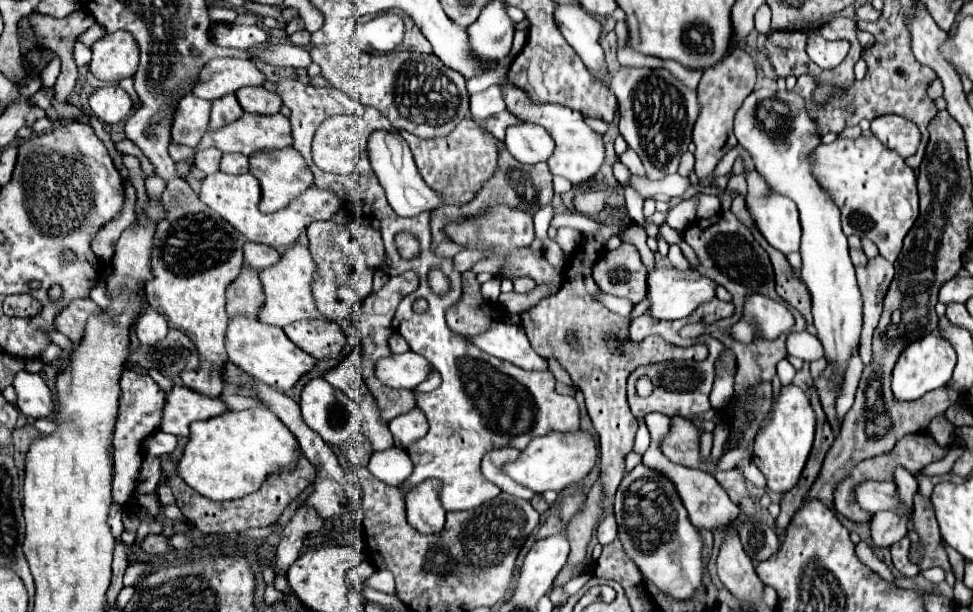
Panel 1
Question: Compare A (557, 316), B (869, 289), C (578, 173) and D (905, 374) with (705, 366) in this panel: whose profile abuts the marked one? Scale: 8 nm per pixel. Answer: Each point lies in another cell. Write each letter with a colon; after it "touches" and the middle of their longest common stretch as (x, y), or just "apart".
A: touches (655, 362)
B: apart
C: apart
D: apart

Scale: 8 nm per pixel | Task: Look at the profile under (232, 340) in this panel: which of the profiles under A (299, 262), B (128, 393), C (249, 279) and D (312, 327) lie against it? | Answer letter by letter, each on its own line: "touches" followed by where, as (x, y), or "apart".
A: touches (269, 323)
B: apart
C: touches (243, 314)
D: touches (297, 346)

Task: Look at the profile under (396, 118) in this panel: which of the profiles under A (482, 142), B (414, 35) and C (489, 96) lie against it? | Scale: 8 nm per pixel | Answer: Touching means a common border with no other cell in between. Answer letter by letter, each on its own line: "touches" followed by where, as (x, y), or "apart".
A: touches (432, 137)
B: touches (414, 51)
C: touches (470, 106)

